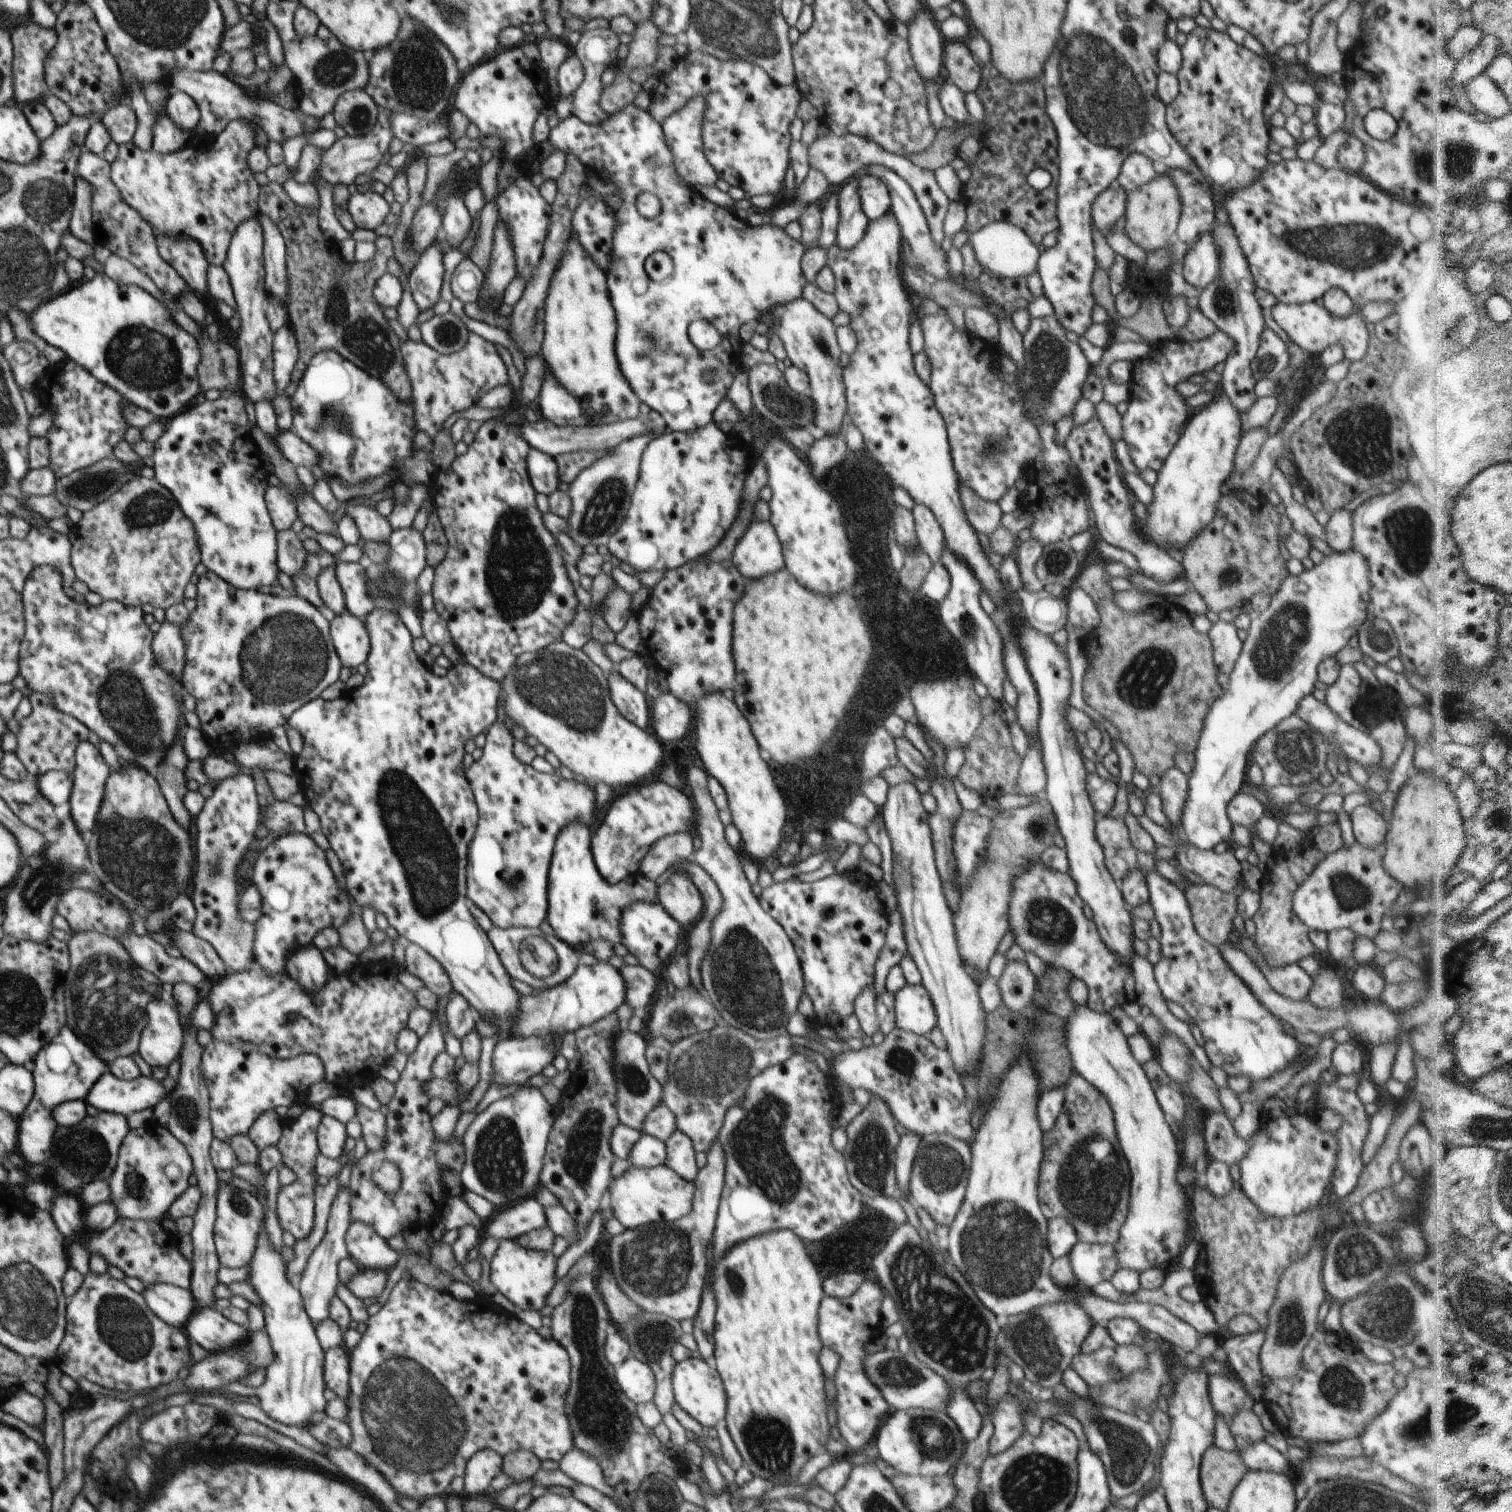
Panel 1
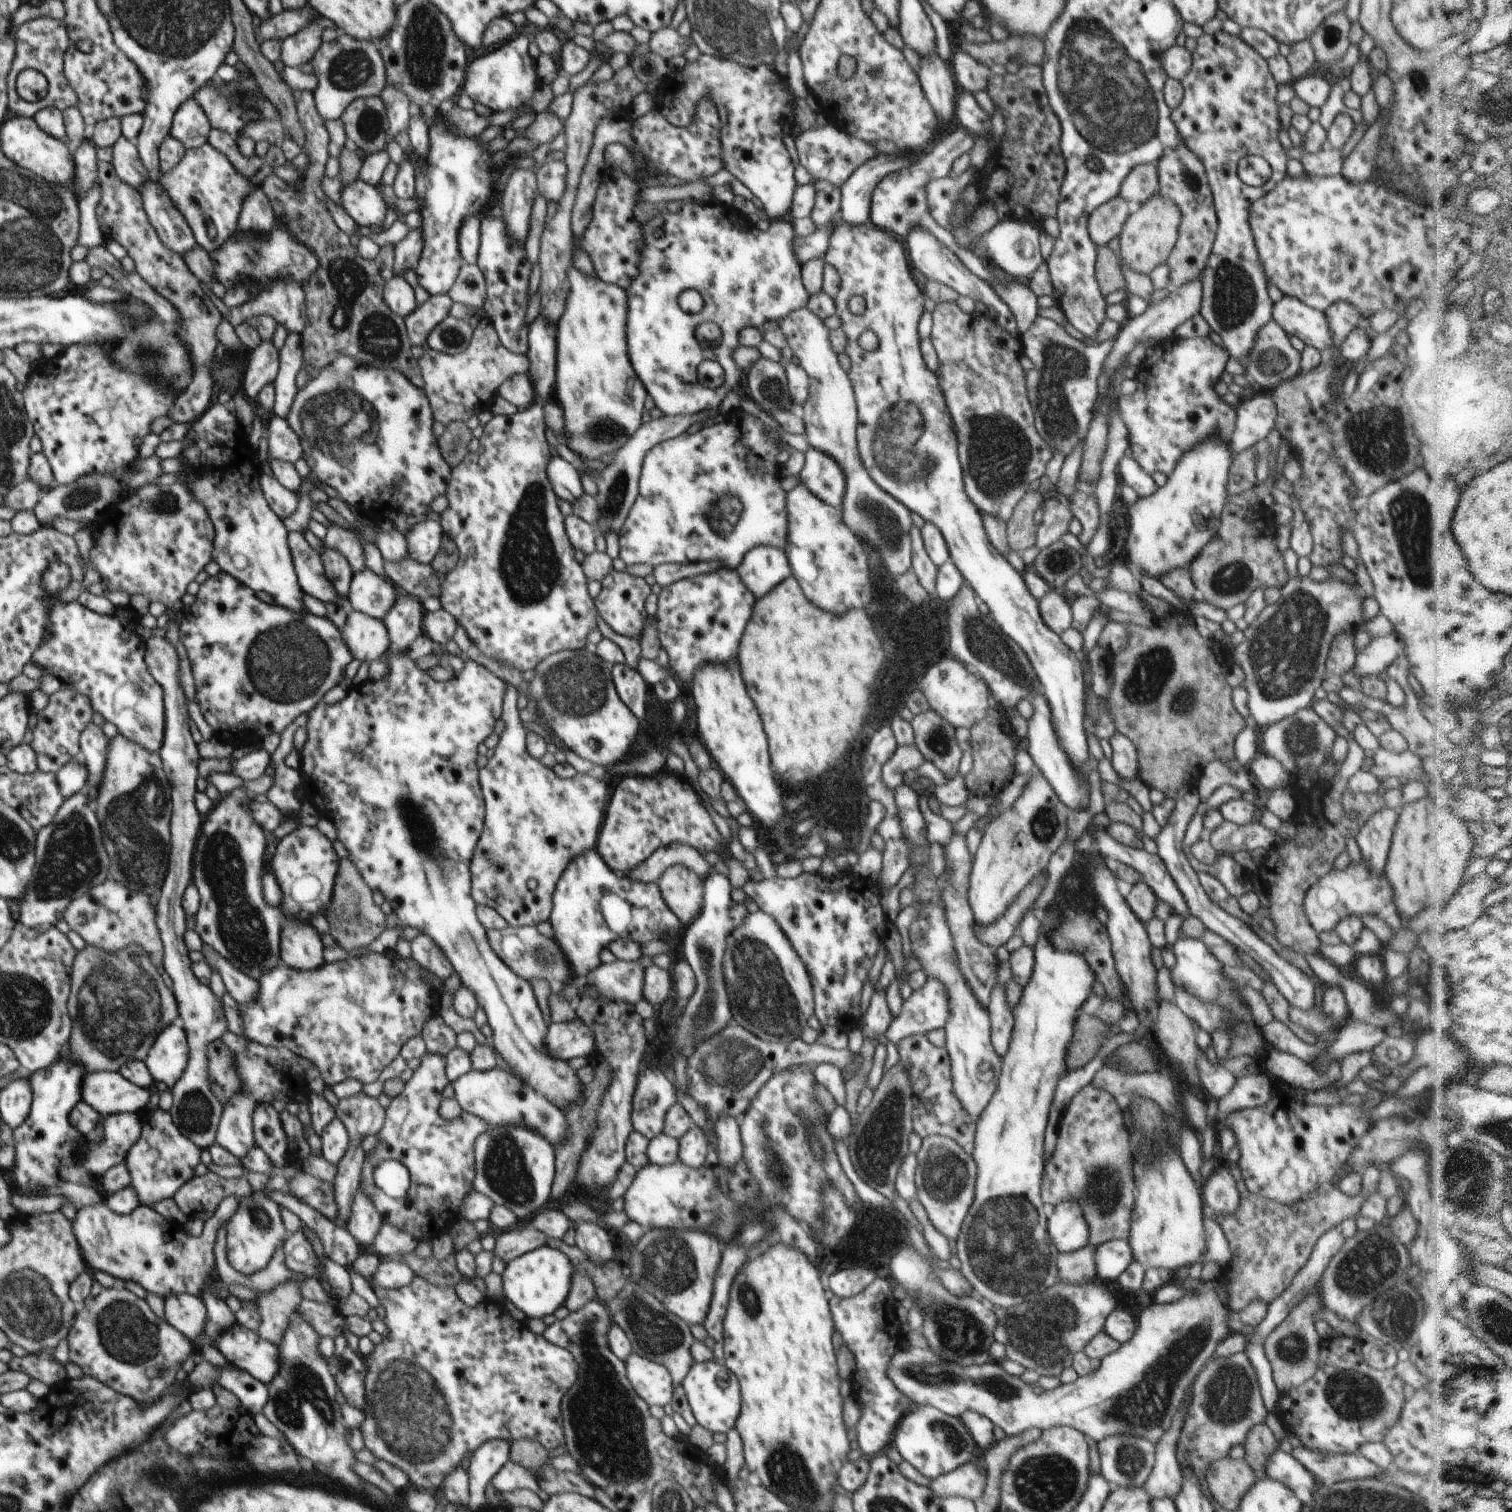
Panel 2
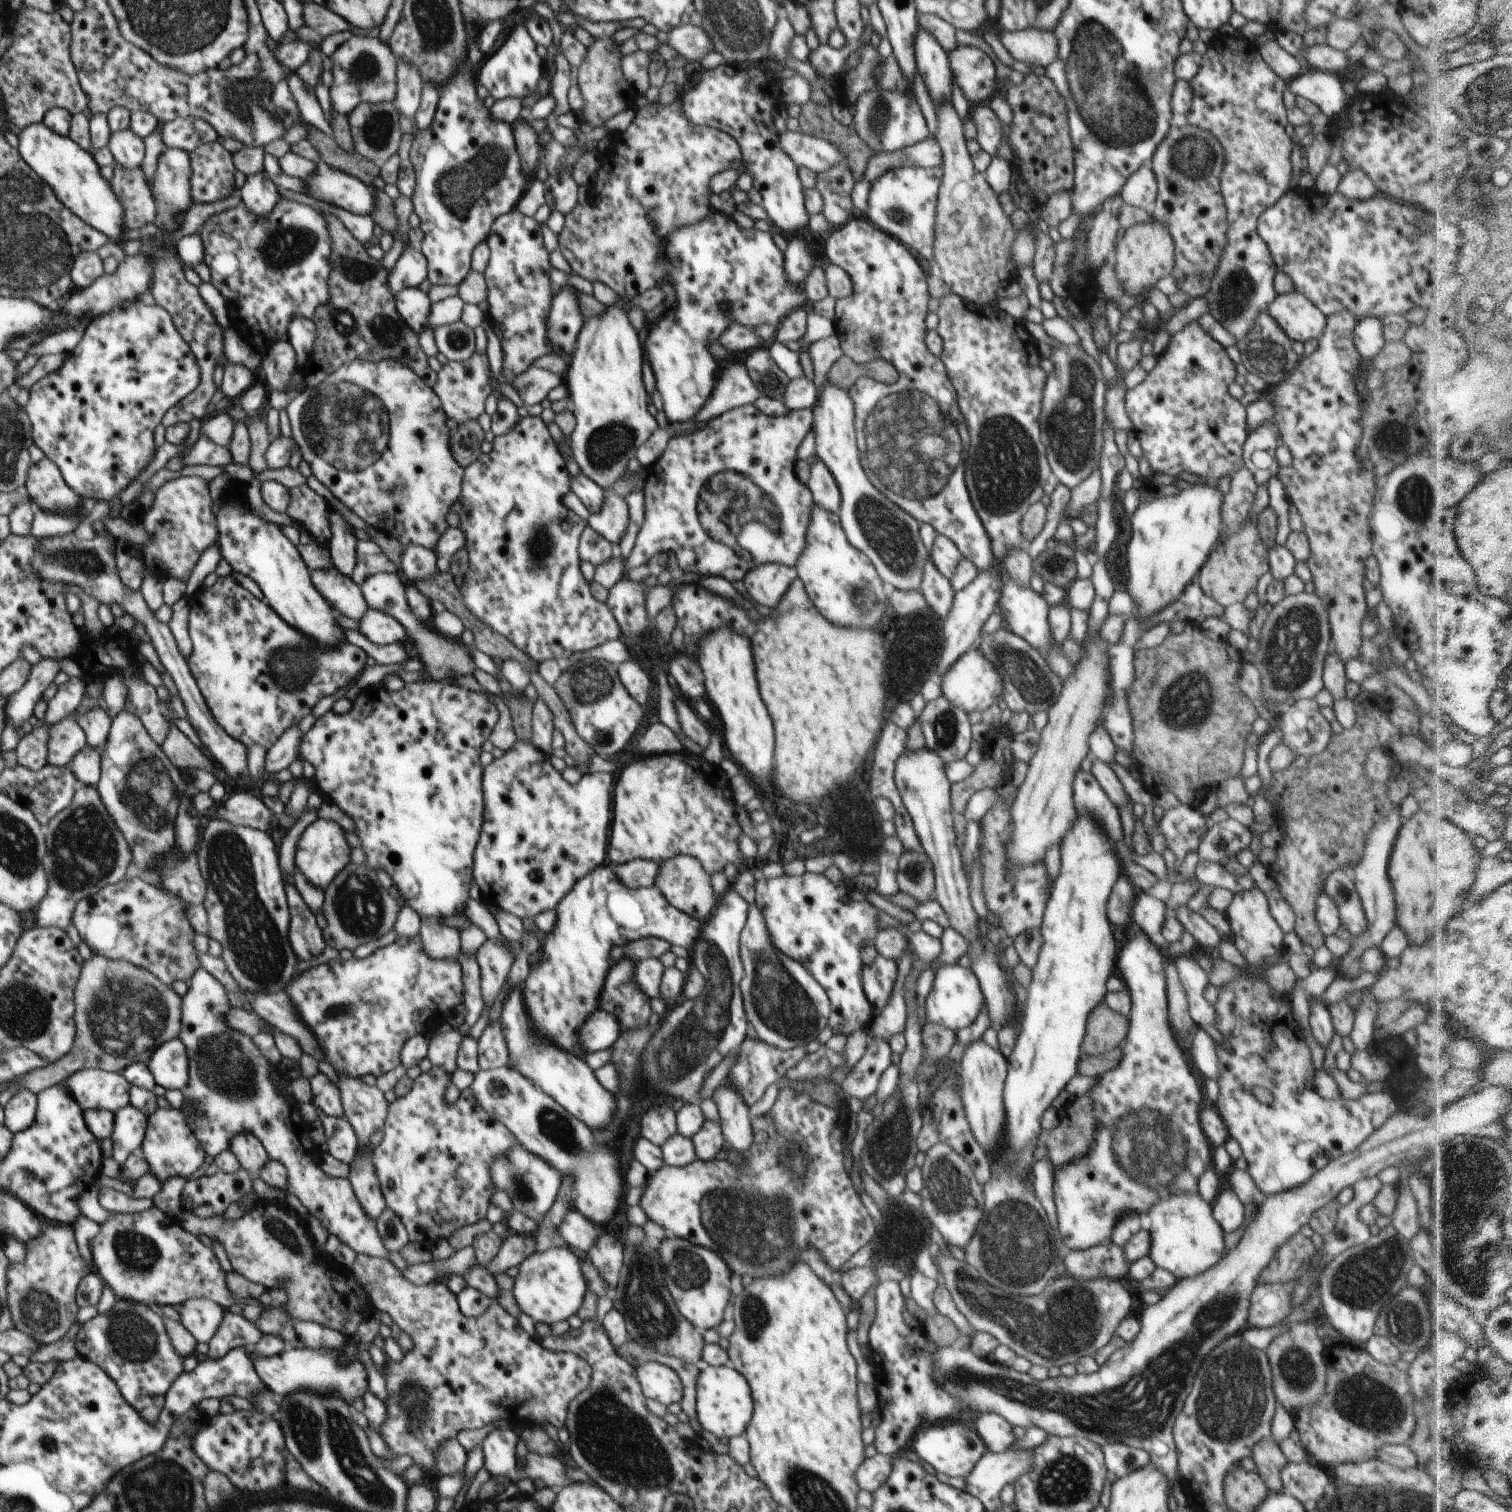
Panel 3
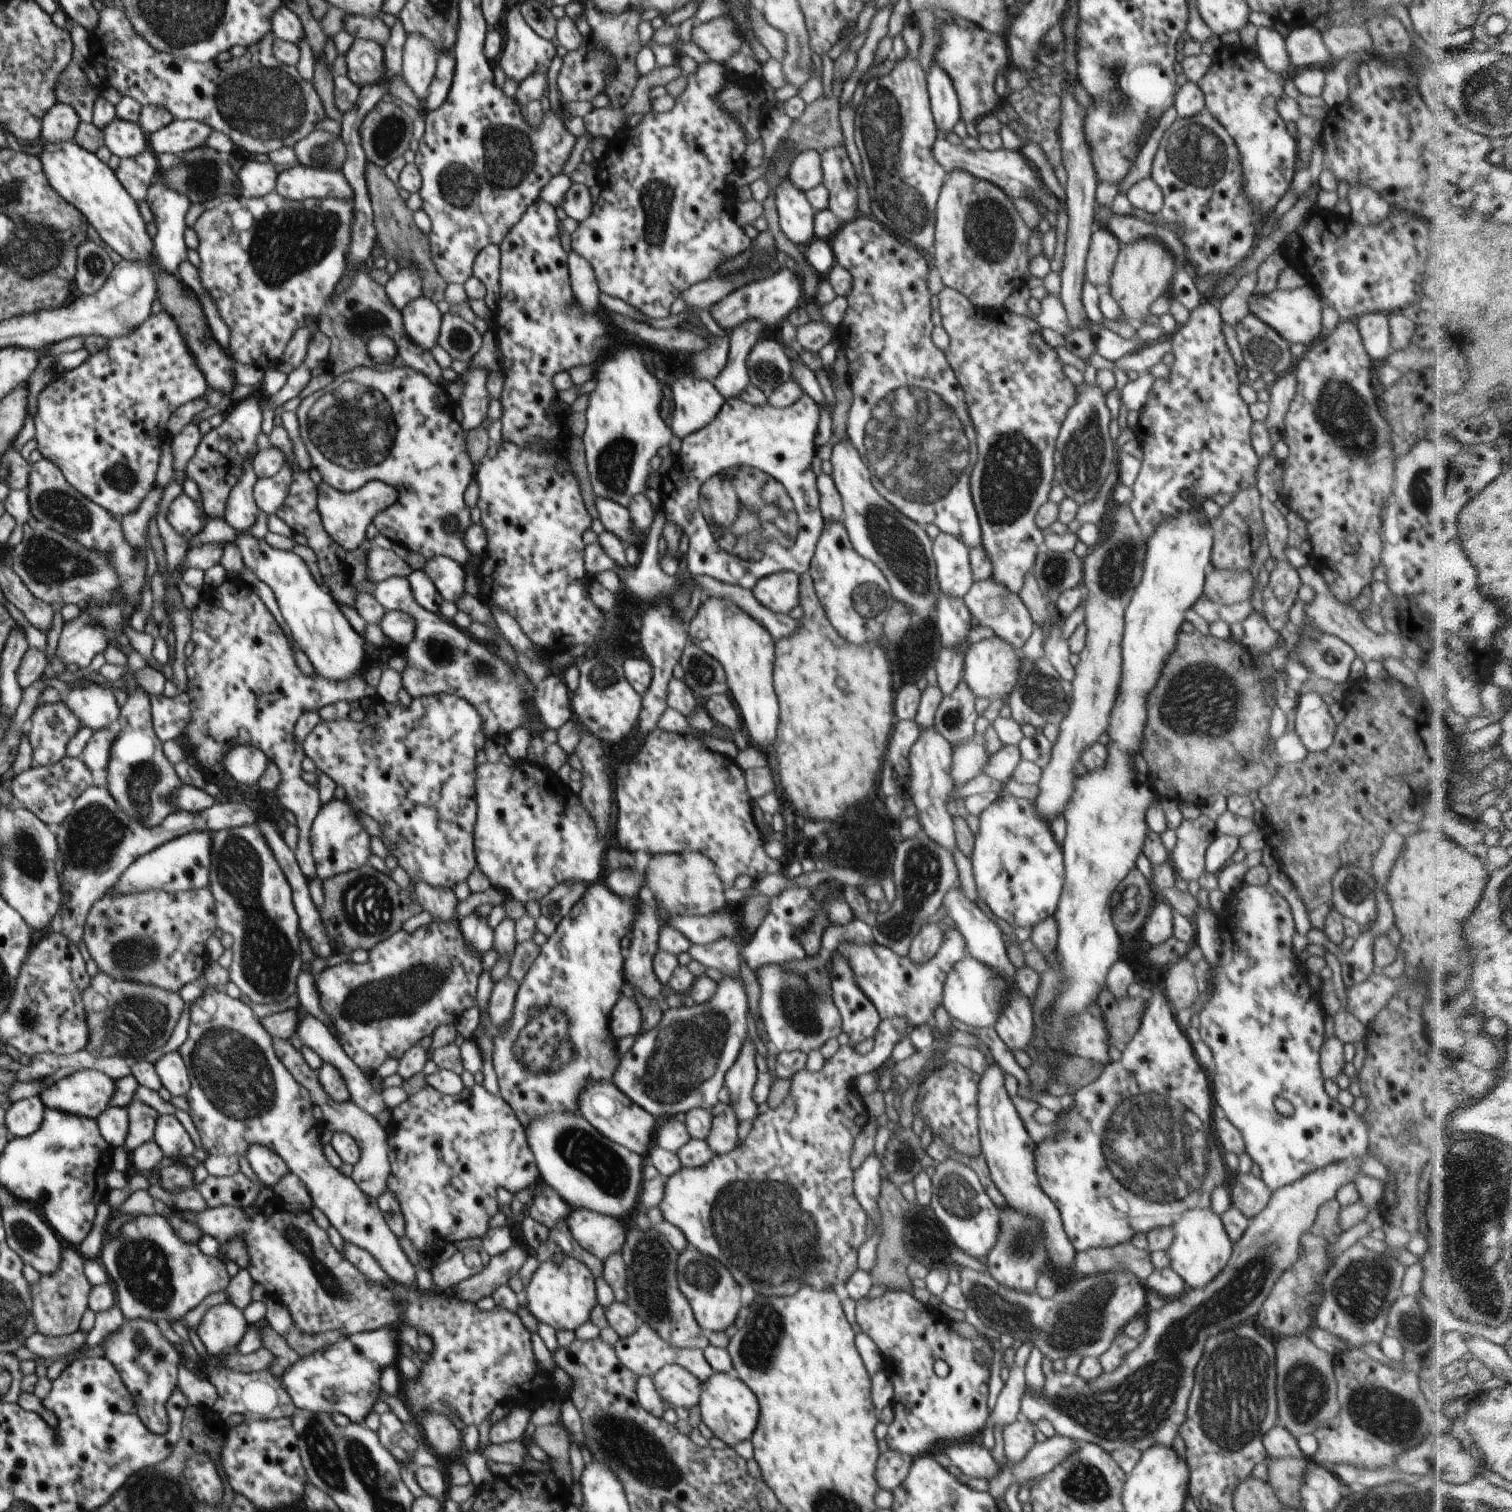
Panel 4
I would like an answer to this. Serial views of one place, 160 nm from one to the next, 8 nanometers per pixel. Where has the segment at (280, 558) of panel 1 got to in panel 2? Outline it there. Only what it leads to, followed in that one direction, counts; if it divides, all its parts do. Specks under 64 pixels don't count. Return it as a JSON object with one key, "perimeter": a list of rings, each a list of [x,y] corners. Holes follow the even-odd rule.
{"perimeter":[[[290,531],[287,536],[298,582],[305,594],[318,598],[324,604],[342,605],[350,602],[337,593],[325,575],[321,555],[304,539],[303,532]]]}

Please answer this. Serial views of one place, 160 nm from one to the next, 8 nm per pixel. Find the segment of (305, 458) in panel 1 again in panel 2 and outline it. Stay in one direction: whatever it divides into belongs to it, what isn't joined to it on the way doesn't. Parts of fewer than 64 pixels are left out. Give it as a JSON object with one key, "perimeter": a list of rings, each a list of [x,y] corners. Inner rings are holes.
{"perimeter":[[[274,413],[269,423],[268,460],[294,463],[303,456],[303,448],[296,433],[285,418]]]}

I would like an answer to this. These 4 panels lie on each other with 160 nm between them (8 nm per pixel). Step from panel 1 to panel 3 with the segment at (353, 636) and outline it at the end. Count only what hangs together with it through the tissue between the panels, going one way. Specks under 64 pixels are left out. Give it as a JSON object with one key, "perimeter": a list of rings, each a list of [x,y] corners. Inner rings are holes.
{"perimeter":[[[368,609],[358,622],[360,625],[358,631],[374,644],[389,645],[408,639],[404,626],[385,612]]]}

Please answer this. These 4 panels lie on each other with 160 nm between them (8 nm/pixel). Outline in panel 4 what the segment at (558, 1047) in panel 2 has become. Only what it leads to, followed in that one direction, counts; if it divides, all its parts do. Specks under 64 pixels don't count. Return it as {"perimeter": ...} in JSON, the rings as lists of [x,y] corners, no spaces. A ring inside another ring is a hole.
{"perimeter":[[[622,996],[612,1010],[610,1016],[610,1030],[616,1038],[622,1039],[624,1036],[638,1036],[642,1026],[642,1014],[636,1004],[634,996]]]}

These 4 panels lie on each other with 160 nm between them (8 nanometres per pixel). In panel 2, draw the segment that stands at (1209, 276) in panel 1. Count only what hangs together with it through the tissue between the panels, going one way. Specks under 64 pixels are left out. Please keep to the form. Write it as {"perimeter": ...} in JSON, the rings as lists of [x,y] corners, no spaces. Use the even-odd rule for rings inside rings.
{"perimeter":[[[1202,276],[1195,281],[1186,283],[1180,288],[1173,288],[1168,297],[1158,302],[1156,305],[1149,304],[1148,308],[1142,314],[1130,318],[1120,329],[1118,336],[1115,338],[1114,346],[1108,353],[1108,358],[1106,358],[1103,364],[1103,372],[1105,372],[1109,384],[1117,373],[1121,373],[1124,378],[1135,378],[1136,366],[1128,365],[1125,367],[1125,365],[1127,364],[1128,355],[1138,342],[1147,341],[1149,338],[1160,340],[1173,338],[1175,330],[1185,320],[1199,313],[1203,295],[1201,278]]]}

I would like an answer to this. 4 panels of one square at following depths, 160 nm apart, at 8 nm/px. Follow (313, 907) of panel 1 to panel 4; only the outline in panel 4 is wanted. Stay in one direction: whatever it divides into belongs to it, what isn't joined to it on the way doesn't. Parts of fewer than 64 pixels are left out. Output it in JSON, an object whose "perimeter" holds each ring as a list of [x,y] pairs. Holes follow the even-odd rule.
{"perimeter":[[[331,799],[321,806],[310,830],[310,848],[312,848],[317,876],[326,880],[366,865],[370,854],[373,854],[370,850],[370,839],[370,834],[360,824],[350,802],[346,799]]]}

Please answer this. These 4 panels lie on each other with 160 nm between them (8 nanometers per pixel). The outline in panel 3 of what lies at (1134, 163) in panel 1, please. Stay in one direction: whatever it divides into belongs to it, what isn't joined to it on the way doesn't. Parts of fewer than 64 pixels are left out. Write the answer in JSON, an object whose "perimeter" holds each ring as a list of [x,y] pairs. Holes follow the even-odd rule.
{"perimeter":[[[1140,167],[1121,188],[1123,202],[1136,206],[1136,208],[1148,208],[1157,199],[1157,180],[1152,169]]]}

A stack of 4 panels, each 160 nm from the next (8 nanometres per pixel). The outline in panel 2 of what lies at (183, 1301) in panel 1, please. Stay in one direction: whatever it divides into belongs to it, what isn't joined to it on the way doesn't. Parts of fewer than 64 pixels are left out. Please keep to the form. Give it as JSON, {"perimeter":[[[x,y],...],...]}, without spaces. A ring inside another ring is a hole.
{"perimeter":[[[186,1293],[165,1298],[165,1320],[190,1340],[203,1334],[206,1319],[202,1297]]]}

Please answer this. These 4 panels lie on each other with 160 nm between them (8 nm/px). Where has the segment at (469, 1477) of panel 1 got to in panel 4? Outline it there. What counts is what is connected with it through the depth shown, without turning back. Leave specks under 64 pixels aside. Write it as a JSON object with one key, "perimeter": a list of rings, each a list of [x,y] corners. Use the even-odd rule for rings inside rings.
{"perimeter":[[[515,1406],[506,1417],[498,1420],[490,1428],[490,1444],[508,1444],[512,1441],[525,1441],[524,1430],[530,1423],[532,1410]]]}

